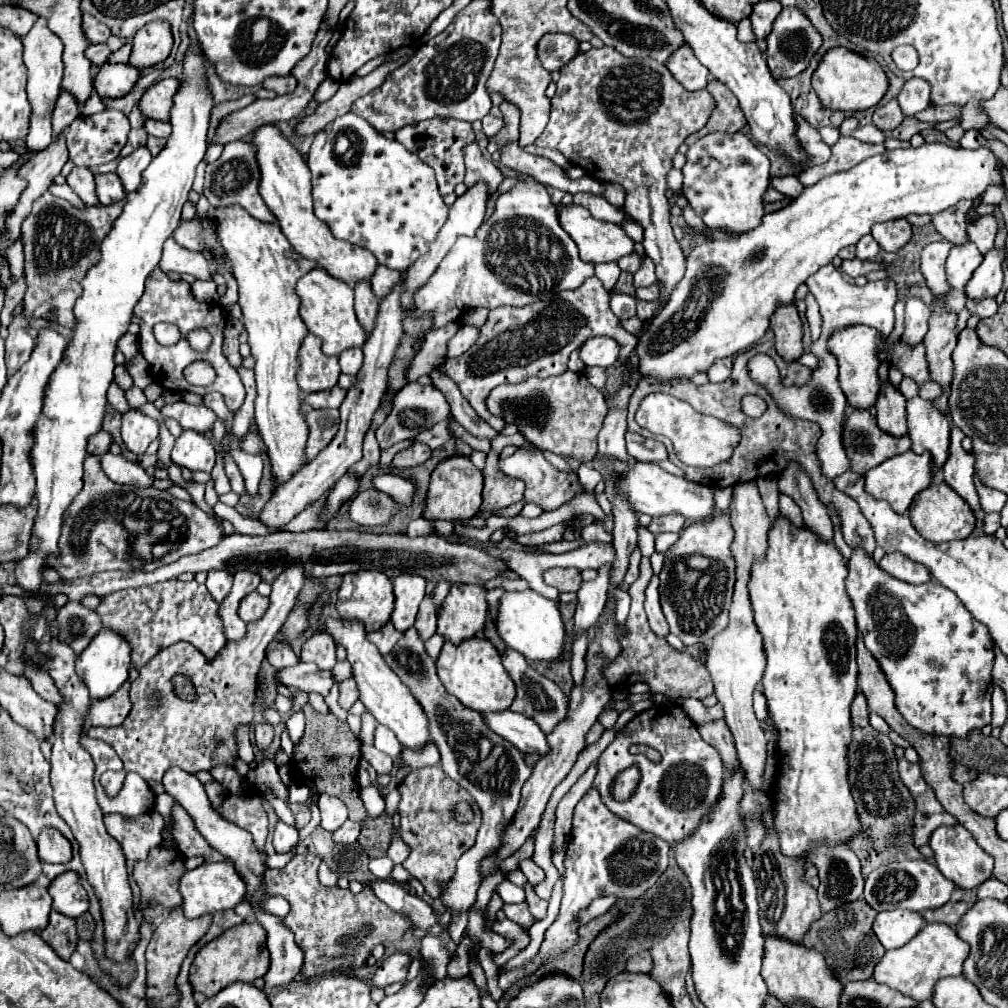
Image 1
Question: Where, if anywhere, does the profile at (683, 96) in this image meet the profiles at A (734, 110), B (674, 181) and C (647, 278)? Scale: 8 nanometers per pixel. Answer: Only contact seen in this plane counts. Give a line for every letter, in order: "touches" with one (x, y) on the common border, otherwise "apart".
A: touches (707, 118)
B: touches (666, 178)
C: touches (654, 266)

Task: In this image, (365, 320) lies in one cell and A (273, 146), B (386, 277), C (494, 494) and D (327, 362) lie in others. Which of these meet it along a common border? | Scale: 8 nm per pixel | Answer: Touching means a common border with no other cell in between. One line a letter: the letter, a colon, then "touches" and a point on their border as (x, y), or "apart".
A: touches (361, 283)
B: touches (373, 292)
C: apart
D: apart

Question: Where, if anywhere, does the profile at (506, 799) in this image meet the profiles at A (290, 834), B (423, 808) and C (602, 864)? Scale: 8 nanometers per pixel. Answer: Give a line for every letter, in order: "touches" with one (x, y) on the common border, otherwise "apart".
A: apart
B: touches (478, 827)
C: apart

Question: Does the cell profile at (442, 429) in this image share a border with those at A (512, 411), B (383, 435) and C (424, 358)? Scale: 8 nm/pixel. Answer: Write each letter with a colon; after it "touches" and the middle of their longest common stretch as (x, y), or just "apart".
A: apart
B: touches (431, 426)
C: apart

